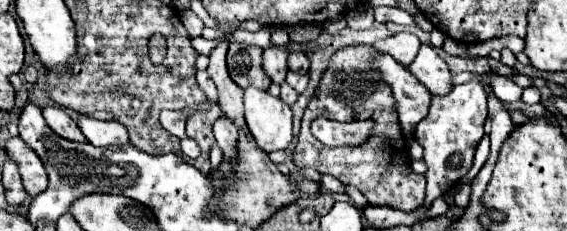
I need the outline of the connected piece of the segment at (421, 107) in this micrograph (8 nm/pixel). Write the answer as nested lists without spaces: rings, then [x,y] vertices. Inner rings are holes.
[[[376,55],[372,61],[372,71],[392,87],[392,95],[398,103],[402,133],[410,137],[418,121],[422,121],[430,109],[430,91],[392,55]]]

